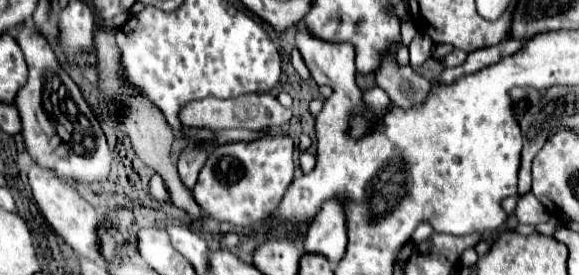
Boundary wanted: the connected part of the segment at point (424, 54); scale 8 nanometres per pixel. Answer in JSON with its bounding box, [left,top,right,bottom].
[408,34,433,67]

